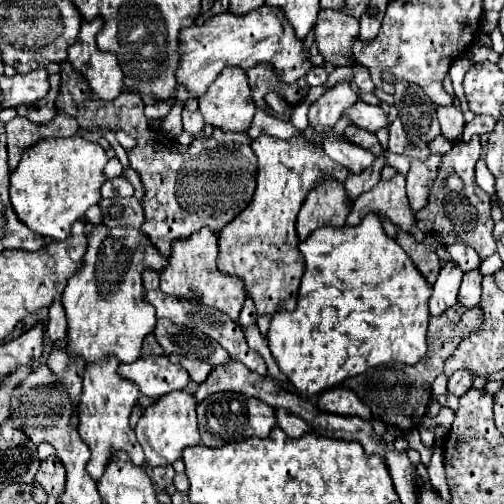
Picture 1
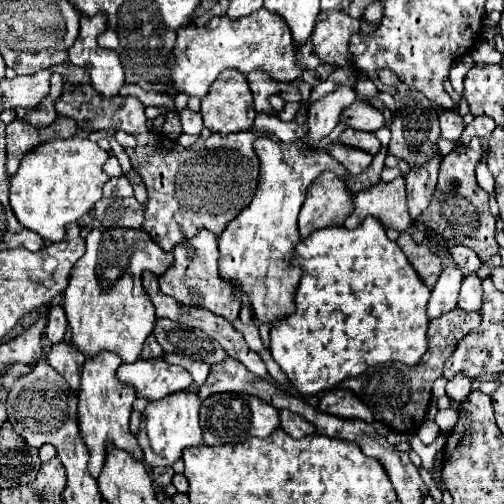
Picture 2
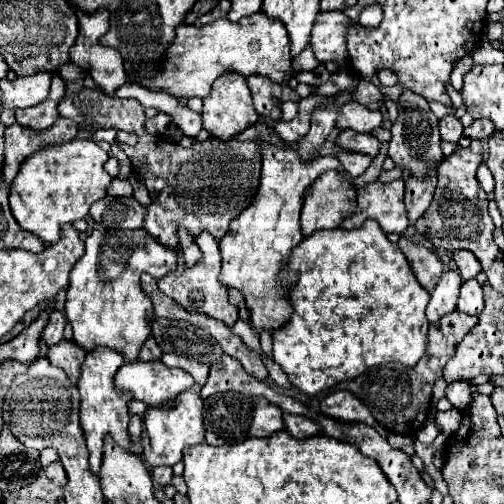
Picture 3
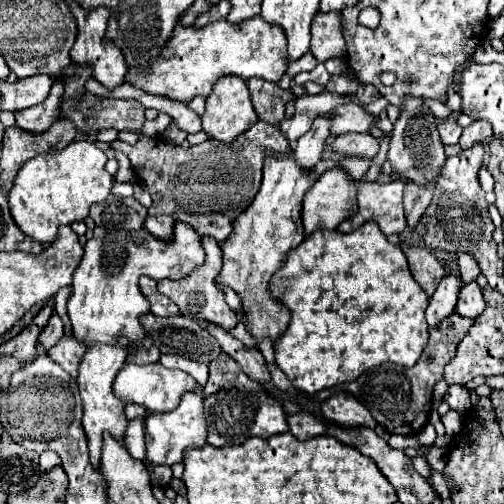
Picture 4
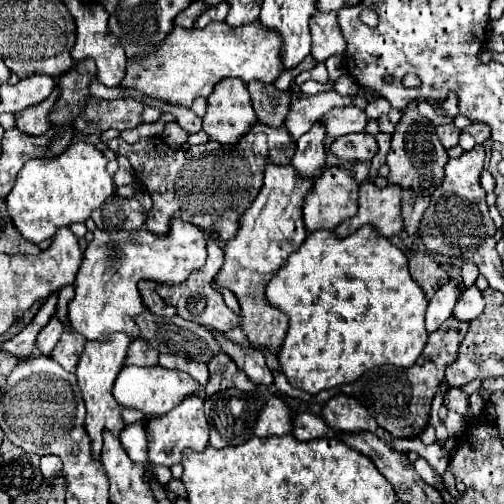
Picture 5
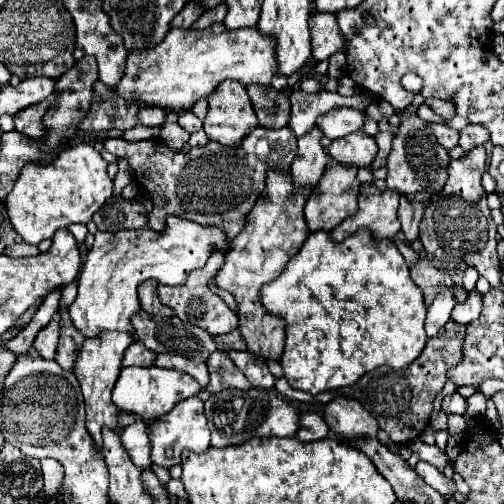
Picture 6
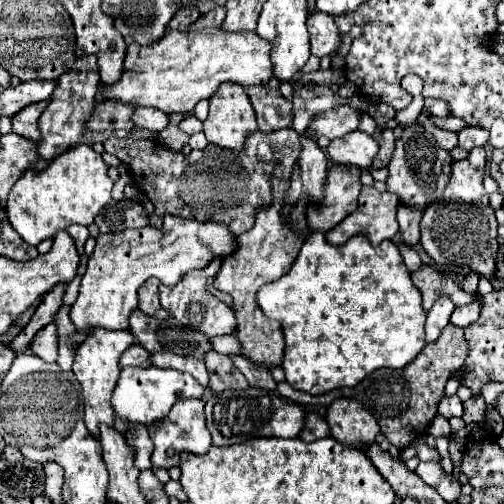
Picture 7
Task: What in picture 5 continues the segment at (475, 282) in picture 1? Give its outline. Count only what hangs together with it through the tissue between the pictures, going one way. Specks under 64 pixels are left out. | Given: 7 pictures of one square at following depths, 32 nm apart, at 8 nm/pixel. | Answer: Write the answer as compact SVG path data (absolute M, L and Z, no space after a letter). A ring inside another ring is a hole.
M472 286L460 294L460 300L454 306L452 316L458 320L464 320L464 322L472 322L482 314L482 310L484 310L484 298L482 298L480 290L476 286Z

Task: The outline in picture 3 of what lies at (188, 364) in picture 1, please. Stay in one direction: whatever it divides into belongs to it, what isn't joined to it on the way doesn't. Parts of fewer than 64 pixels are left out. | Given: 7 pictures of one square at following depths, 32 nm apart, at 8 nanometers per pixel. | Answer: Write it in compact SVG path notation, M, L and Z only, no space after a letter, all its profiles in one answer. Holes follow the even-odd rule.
M164 354L164 356L162 356L162 362L166 362L166 366L174 366L174 368L186 370L186 372L196 380L196 384L200 384L200 386L206 384L208 364L202 364L202 362L184 358L184 356L174 356L174 354Z

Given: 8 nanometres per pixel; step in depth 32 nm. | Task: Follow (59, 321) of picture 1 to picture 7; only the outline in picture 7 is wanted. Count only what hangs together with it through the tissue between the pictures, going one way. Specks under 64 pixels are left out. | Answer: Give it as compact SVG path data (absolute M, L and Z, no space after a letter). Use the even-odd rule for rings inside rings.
M48 324L46 328L42 328L32 344L30 344L30 350L32 354L36 354L38 358L42 358L44 362L56 362L56 346L58 346L58 334L56 334L56 324Z

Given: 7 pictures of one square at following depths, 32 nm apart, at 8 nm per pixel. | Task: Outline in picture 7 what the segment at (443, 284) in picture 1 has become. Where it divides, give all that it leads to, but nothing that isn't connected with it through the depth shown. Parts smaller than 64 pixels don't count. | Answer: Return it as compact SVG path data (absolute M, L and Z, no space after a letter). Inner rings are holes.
M440 296L436 300L436 304L432 306L432 310L428 312L428 320L426 320L426 344L438 340L440 332L450 322L450 314L452 312L454 312L452 300L448 296Z

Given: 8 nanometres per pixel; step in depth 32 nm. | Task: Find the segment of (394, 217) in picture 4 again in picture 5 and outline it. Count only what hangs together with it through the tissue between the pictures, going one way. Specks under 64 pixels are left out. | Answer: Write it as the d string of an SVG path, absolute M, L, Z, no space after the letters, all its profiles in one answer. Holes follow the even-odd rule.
M372 182L360 184L360 198L358 198L358 214L344 220L340 226L334 228L336 238L350 236L360 226L370 224L380 236L392 238L402 232L402 216L400 216L400 198L402 192L398 186L378 188Z

